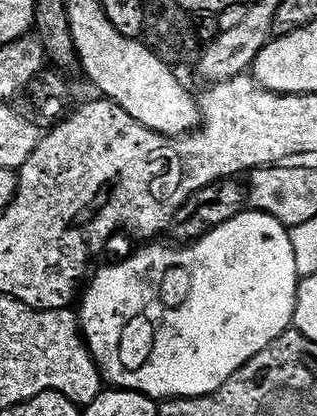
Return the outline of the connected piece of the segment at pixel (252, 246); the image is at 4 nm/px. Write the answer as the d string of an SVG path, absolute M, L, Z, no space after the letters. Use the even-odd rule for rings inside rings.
M244 211L233 219L229 219L229 223L209 231L198 241L184 244L182 247L176 247L174 244L171 244L172 246L155 244L159 243L144 244L132 257L127 257L124 261L117 262L116 265L107 265L100 273L98 270L88 280L77 305L77 316L79 327L83 330L83 339L87 342L91 358L95 360L95 365L103 374L103 380L108 386L116 389L132 389L145 394L146 397L156 399L204 397L217 391L237 370L245 367L249 359L265 351L269 343L273 343L281 334L292 328L295 320L295 300L301 278L297 271L297 259L293 259L293 243L288 226L273 219L269 214Z

